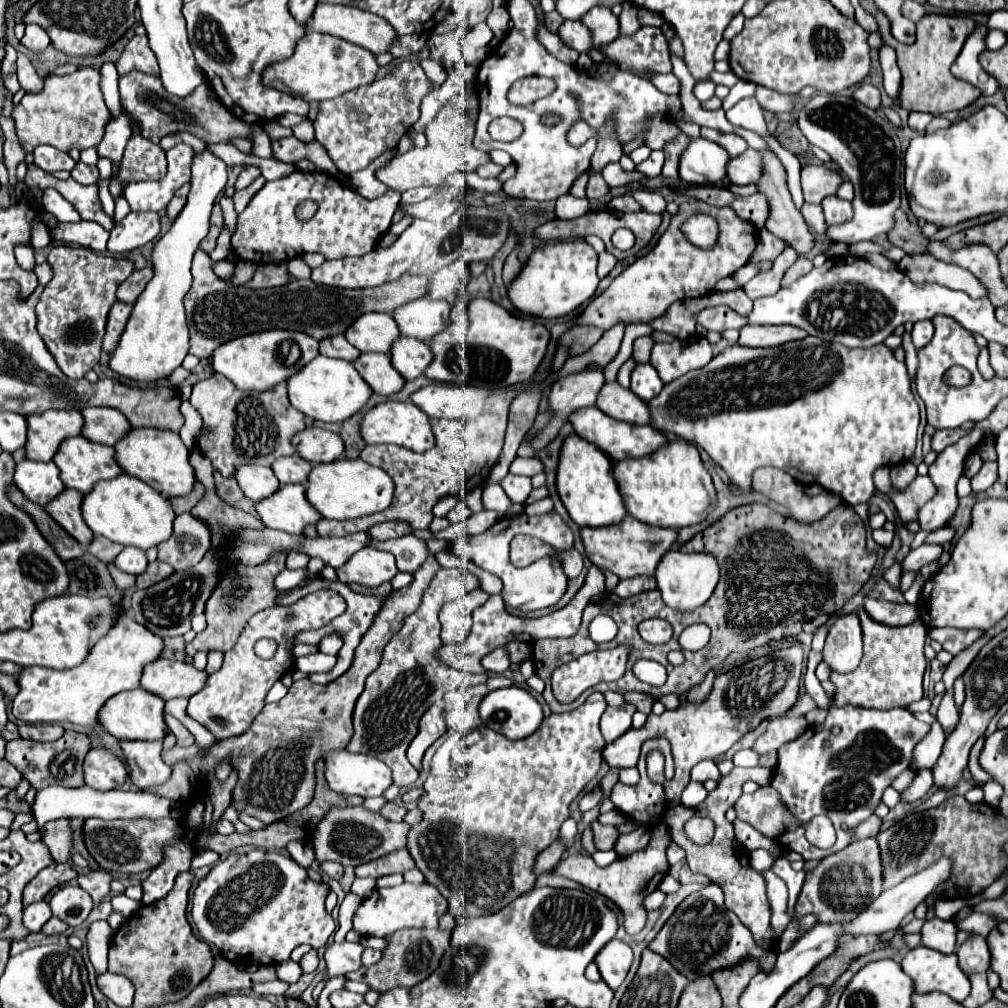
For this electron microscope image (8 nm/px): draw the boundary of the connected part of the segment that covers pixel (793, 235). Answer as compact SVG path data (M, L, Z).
M759 151L759 153L763 157L763 177L757 183L757 191L763 193L767 197L767 201L771 203L771 215L767 219L765 229L771 231L775 237L783 239L787 243L787 247L793 247L797 251L797 255L807 255L813 249L813 245L815 245L815 237L811 235L807 223L803 221L803 215L793 205L791 193L787 189L787 173L785 173L785 167L781 165L781 161L777 159L777 155L773 151Z

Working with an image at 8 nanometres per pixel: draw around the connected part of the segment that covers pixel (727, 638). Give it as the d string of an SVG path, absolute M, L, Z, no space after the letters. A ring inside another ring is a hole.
M749 503L727 511L721 519L717 519L713 525L709 525L705 531L697 533L685 543L695 545L695 549L715 553L719 559L725 559L725 563L721 563L721 579L717 589L699 609L691 613L675 613L675 609L663 605L659 589L645 591L627 599L609 593L599 603L585 607L581 629L571 639L539 639L533 643L533 665L535 673L545 681L543 697L547 705L553 713L571 711L582 705L595 691L594 688L589 688L579 696L579 702L563 705L551 695L551 673L559 665L599 647L591 641L587 631L589 623L599 613L609 613L619 625L619 635L613 643L631 645L625 677L601 689L611 689L621 695L627 691L641 691L661 697L667 693L681 695L689 691L693 685L701 683L705 673L715 669L731 651L753 649L753 637L763 629L771 629L783 621L785 631L801 631L801 623L805 619L813 619L819 613L833 613L835 609L841 609L847 599L861 591L875 565L875 555L867 553L867 532L864 525L861 517L849 505L839 505L815 523L799 523L793 517L783 517L763 503ZM851 571L857 571L857 579L847 579ZM653 617L661 617L673 623L673 637L669 643L651 645L639 637L637 625ZM693 623L709 623L711 641L701 651L683 651L685 663L681 667L671 667L667 661L667 653L673 649L681 649L677 639L681 631ZM637 659L661 659L661 665L667 669L667 683L661 687L641 683L631 671Z

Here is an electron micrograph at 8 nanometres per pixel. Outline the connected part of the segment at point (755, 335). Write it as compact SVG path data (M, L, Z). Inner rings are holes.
M745 325L739 331L737 343L743 347L777 347L805 337L803 329L791 325Z

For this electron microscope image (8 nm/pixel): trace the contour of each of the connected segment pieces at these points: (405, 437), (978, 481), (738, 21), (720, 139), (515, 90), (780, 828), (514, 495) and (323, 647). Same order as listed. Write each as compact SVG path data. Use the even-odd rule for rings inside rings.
M389 399L389 401L377 403L359 421L359 431L361 431L361 437L365 439L365 443L369 443L369 445L393 443L393 445L401 445L405 449L411 449L415 453L423 453L423 451L431 449L431 445L435 445L429 417L419 407L415 407L411 401L403 403L403 401Z
M985 463L981 471L971 479L971 487L975 493L989 489L997 481L997 463Z
M739 13L739 15L727 25L727 29L725 29L725 39L727 39L727 41L731 41L731 39L743 29L743 21L745 21L745 17Z
M701 127L701 137L715 141L717 145L721 145L731 157L739 157L745 149L747 149L747 141L735 133L721 133L709 127Z
M525 77L525 79L519 79L517 83L513 83L507 97L511 103L527 105L527 103L533 103L533 101L551 95L555 87L552 79Z
M771 785L763 786L757 789L755 793L747 793L747 795L741 795L735 805L733 805L735 813L737 813L737 819L749 823L751 827L755 827L759 833L763 833L765 837L771 837L775 839L777 835L781 835L785 829L791 829L787 827L791 823L791 815L787 813L787 809L783 809L783 805L779 803L779 793L771 787Z
M507 473L501 483L503 491L507 493L507 497L513 501L513 503L523 503L527 499L527 495L531 493L531 477L523 477L523 475L511 475Z
M329 633L329 635L325 635L325 637L319 641L317 649L319 649L321 653L327 653L327 655L337 655L339 649L341 649L341 645L343 645L341 635L339 635L339 633Z

